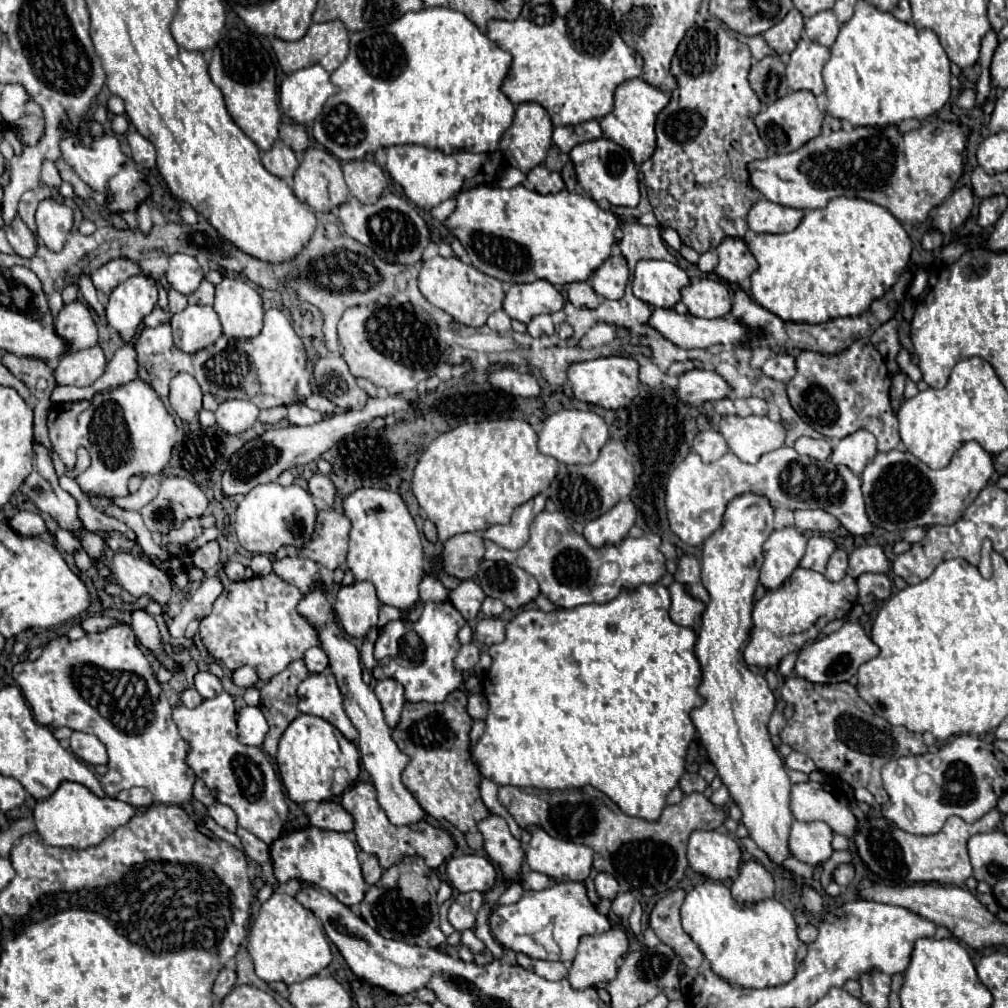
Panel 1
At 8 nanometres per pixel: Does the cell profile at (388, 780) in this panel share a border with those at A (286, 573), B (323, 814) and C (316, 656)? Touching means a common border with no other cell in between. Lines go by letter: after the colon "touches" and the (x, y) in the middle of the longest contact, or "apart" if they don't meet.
A: touches (312, 585)
B: apart
C: touches (326, 656)

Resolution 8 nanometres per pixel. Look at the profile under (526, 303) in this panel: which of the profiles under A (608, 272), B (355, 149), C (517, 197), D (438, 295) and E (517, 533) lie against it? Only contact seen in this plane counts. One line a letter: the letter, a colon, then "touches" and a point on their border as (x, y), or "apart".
A: apart
B: apart
C: touches (534, 281)
D: touches (503, 297)
E: apart

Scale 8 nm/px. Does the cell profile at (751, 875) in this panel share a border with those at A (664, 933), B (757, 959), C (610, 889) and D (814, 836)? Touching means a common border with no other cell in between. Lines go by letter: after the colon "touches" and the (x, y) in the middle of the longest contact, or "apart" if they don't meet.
A: apart
B: touches (745, 903)
C: apart
D: apart

